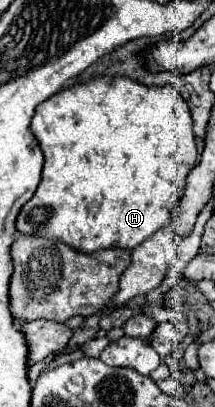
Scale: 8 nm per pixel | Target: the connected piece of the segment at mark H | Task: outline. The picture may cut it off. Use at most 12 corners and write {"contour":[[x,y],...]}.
{"contour":[[98,76],[36,108],[22,234],[132,250],[198,156],[170,84]]}

